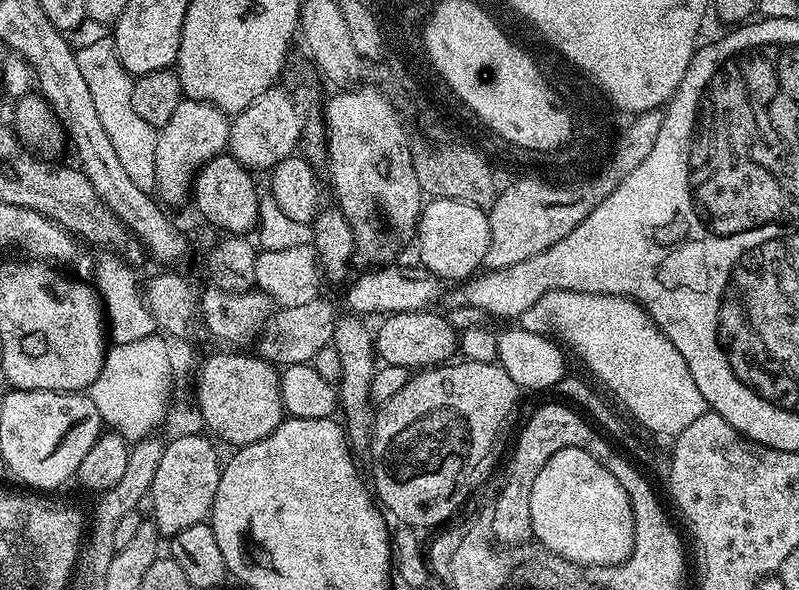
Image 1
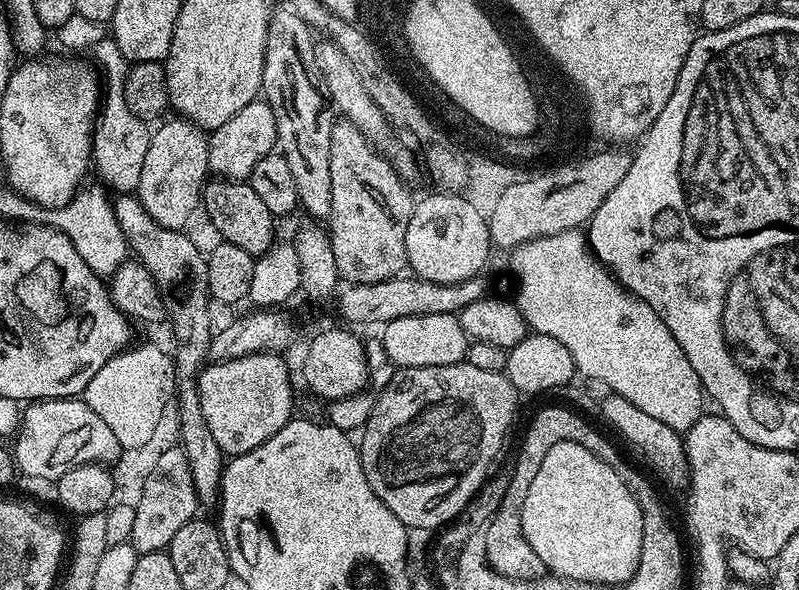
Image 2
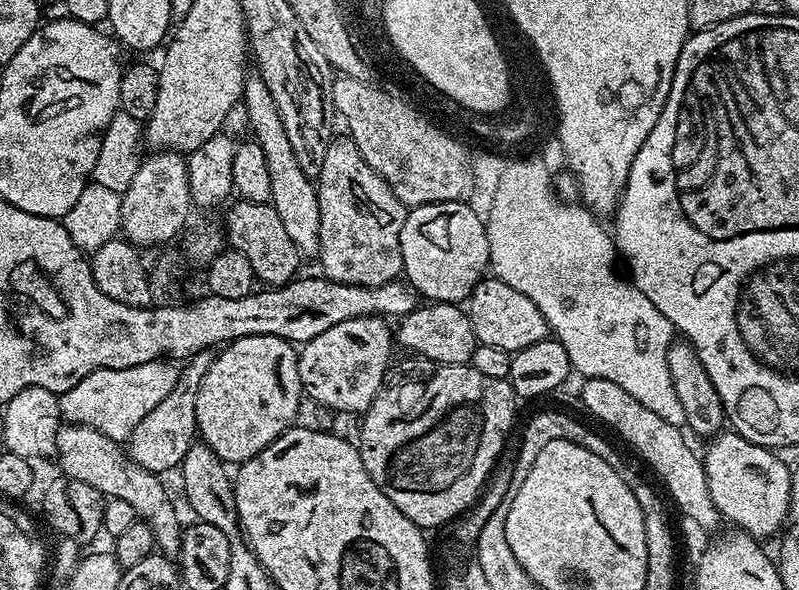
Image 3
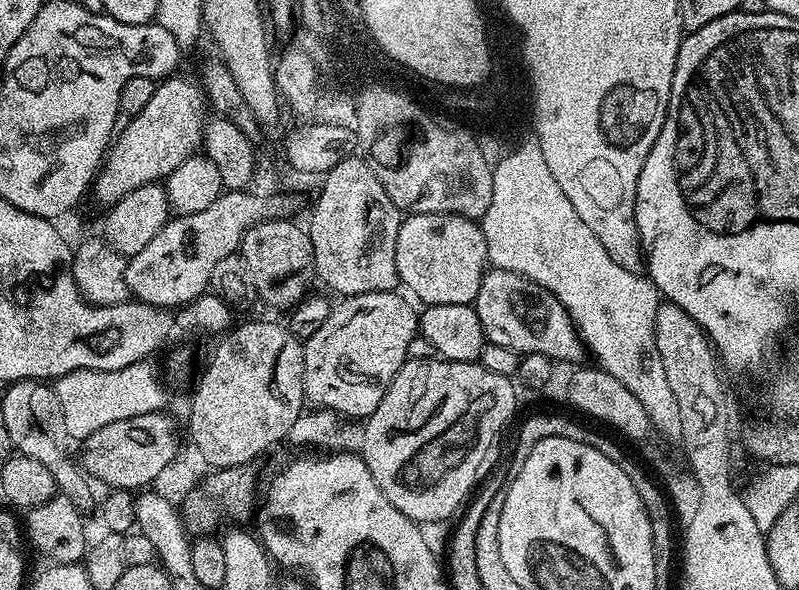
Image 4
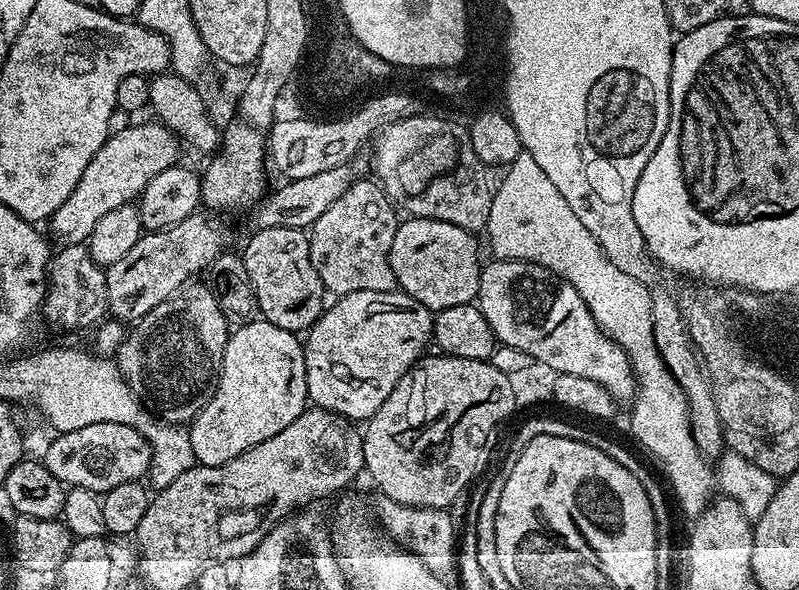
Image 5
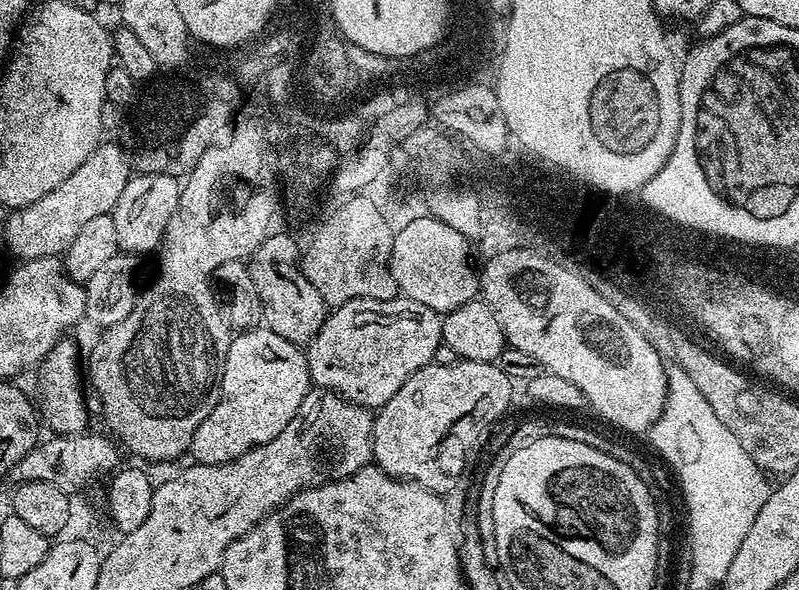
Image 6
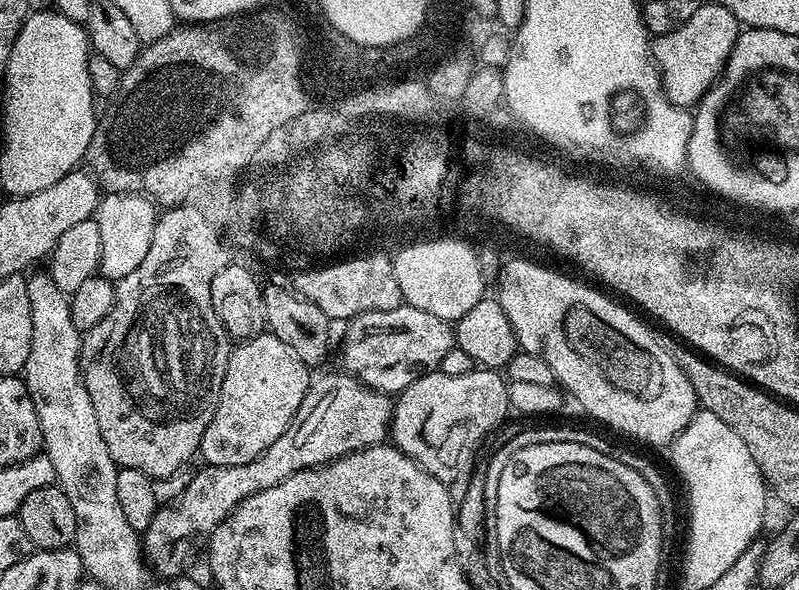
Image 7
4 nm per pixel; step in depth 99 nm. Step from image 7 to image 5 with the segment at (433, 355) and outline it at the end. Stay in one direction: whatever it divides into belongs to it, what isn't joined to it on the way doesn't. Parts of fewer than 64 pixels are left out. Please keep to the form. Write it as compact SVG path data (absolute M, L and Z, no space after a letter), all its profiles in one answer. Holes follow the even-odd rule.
M399 290L352 291L337 297L334 302L321 313L304 338L308 398L323 411L333 412L353 422L366 422L382 406L382 402L390 398L400 379L425 355L424 347L432 340L434 313L413 296Z

